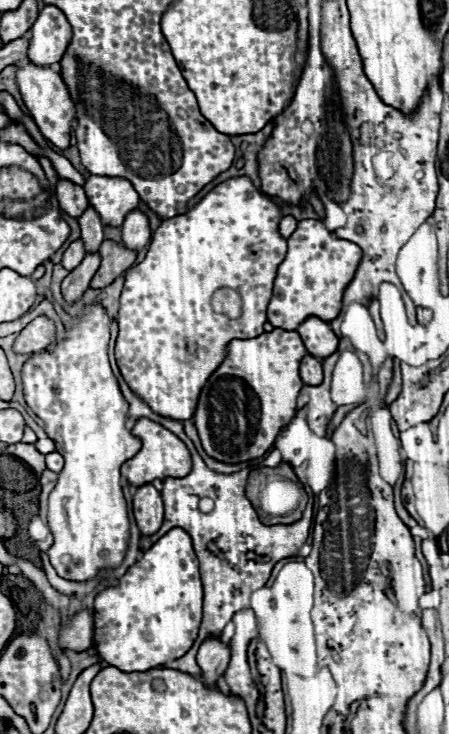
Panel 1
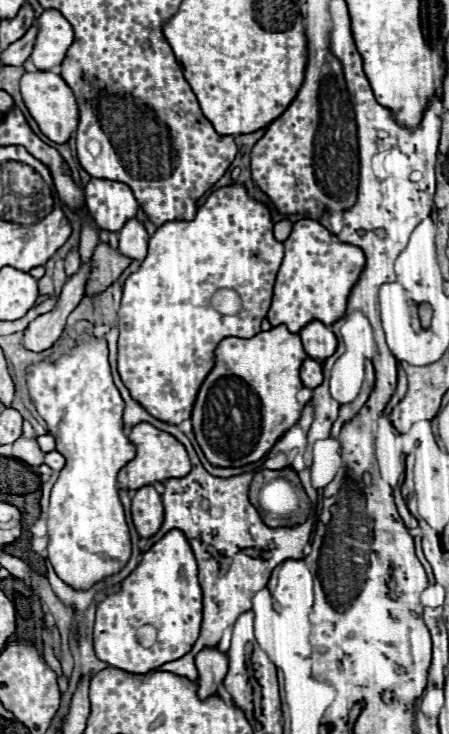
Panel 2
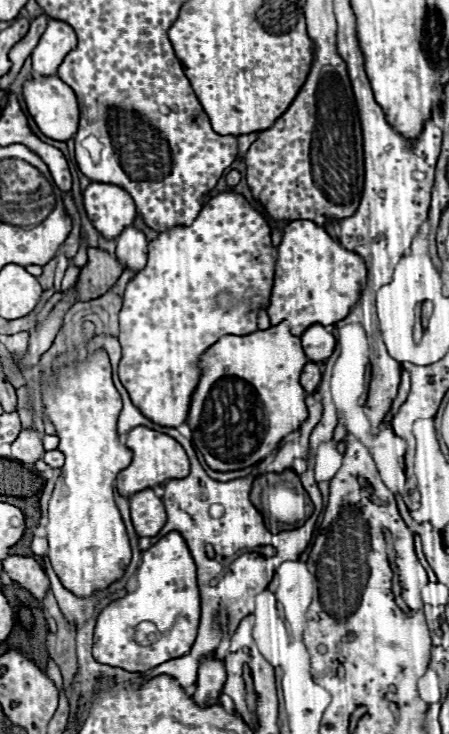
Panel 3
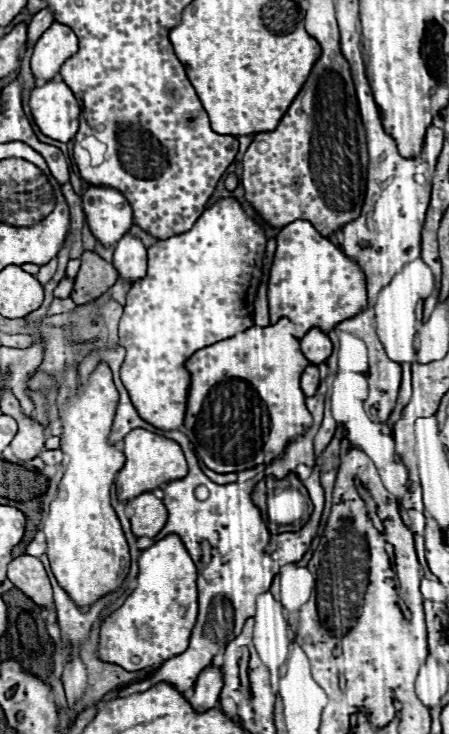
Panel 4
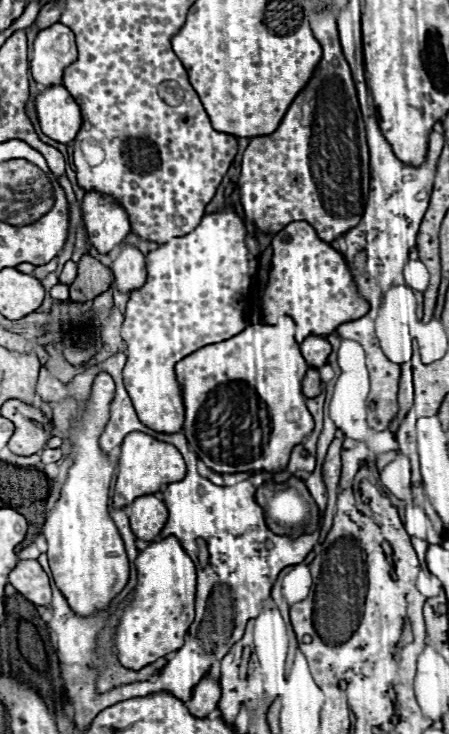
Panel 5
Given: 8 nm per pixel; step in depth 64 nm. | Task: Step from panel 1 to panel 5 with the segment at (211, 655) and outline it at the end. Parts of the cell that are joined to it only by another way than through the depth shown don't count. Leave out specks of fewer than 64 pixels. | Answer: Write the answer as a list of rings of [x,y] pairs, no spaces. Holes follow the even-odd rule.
[[[206,674],[192,690],[192,698],[186,702],[190,712],[198,718],[208,716],[212,710],[216,710],[220,700],[220,684],[210,674]]]

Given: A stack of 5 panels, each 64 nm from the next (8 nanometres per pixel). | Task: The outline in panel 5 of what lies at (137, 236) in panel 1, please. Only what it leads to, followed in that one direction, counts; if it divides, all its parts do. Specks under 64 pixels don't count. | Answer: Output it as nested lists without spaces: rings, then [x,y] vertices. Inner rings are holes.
[[[122,244],[112,262],[112,272],[114,286],[120,292],[132,292],[146,282],[146,258],[136,246]]]

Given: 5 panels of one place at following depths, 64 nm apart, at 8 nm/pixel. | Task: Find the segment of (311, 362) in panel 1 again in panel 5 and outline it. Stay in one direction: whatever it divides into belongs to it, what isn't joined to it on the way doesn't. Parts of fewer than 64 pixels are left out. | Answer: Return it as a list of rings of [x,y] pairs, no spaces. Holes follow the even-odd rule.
[[[310,368],[304,376],[304,382],[302,382],[302,390],[304,390],[304,396],[306,398],[314,398],[320,394],[320,376],[318,376],[318,370],[316,368]]]

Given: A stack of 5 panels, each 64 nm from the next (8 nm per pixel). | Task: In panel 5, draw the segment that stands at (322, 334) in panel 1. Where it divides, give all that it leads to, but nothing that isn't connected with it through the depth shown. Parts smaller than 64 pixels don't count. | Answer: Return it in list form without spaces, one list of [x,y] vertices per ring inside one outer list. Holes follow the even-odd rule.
[[[310,334],[308,338],[304,338],[300,348],[302,348],[302,356],[306,358],[308,366],[312,366],[312,368],[324,366],[326,358],[332,352],[332,346],[326,340],[326,336],[316,336],[316,334]]]

